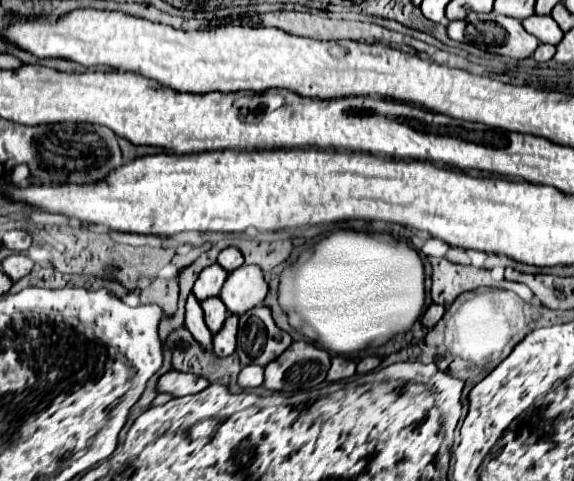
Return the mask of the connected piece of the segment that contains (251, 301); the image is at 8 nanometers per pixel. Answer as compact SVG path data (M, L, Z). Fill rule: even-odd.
M242 265L232 275L228 275L220 299L232 315L244 315L248 309L262 305L268 293L268 285L260 267Z

